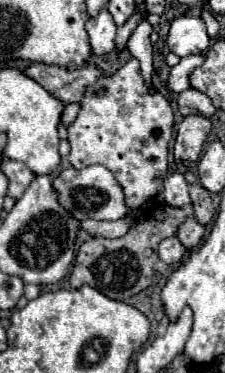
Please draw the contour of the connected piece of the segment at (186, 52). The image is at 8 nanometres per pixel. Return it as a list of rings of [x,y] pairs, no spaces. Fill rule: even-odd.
[[[175,18],[169,28],[167,46],[173,54],[185,58],[191,54],[205,54],[209,48],[209,36],[201,18]]]

